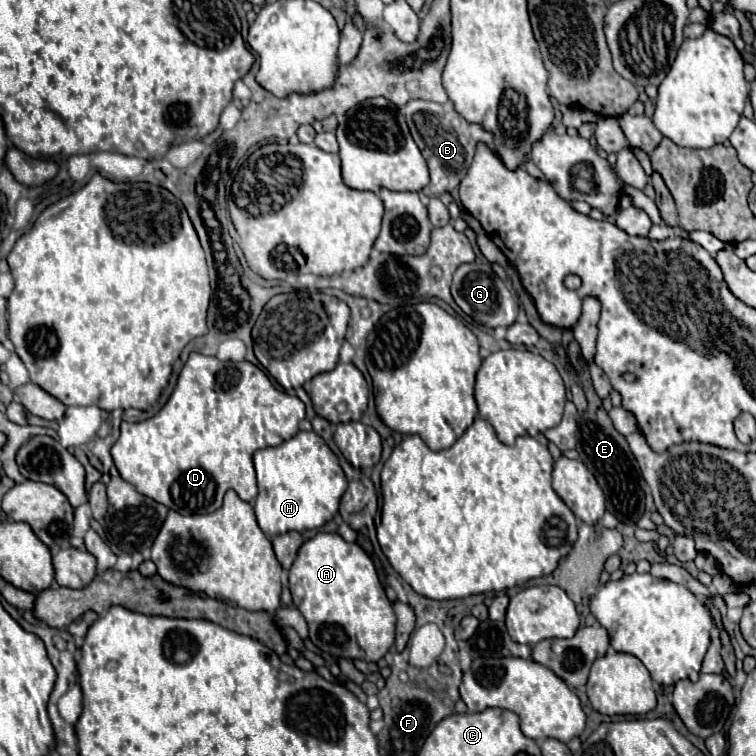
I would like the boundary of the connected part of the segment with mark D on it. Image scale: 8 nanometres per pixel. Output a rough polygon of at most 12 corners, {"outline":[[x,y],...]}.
{"outline":[[192,352],[166,406],[122,422],[136,490],[208,514],[258,494],[252,454],[304,402],[250,362]]}

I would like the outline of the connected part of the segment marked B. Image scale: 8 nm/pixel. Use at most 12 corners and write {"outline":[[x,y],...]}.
{"outline":[[436,102],[402,112],[428,162],[426,196],[452,192],[492,132]]}

